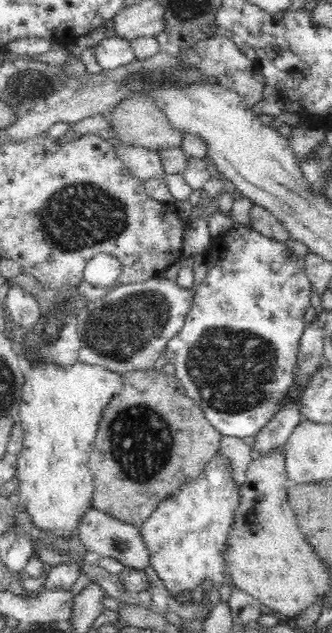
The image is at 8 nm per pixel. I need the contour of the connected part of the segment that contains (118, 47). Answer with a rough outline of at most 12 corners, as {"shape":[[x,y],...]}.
{"shape":[[118,35],[95,46],[103,70],[137,60],[131,41]]}

